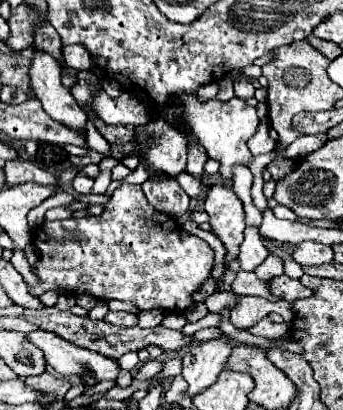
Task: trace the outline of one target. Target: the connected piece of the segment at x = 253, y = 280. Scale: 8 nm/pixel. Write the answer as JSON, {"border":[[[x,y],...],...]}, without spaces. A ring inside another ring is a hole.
{"border":[[[232,264],[232,270],[236,272],[236,280],[232,284],[232,292],[244,292],[244,294],[254,294],[254,296],[260,296],[272,302],[278,301],[278,298],[274,298],[271,292],[268,292],[266,284],[256,278],[254,272],[240,270],[240,264]]]}

